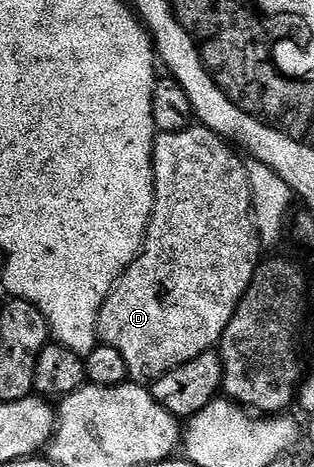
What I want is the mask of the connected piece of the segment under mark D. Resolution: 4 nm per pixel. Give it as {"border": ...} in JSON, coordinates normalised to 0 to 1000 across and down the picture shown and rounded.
{"border":[[[608,266],[592,278],[548,283],[545,287],[506,285],[490,298],[490,452],[465,490],[465,512],[452,518],[452,535],[427,563],[392,582],[373,608],[350,619],[350,632],[312,670],[312,719],[334,739],[369,745],[382,762],[395,762],[395,779],[408,779],[414,809],[439,822],[484,822],[522,797],[548,797],[573,779],[599,779],[599,771],[624,771],[624,762],[653,749],[685,747],[707,730],[713,702],[726,702],[726,685],[739,685],[745,662],[764,651],[771,627],[809,589],[809,576],[828,559],[828,520],[822,497],[809,488],[809,460],[796,448],[796,396],[783,347],[758,340],[748,315],[723,298],[640,266]]]}

